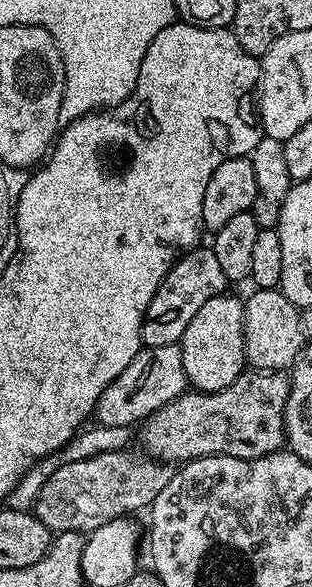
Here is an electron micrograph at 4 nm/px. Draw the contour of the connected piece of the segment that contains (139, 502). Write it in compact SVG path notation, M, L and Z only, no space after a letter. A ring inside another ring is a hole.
M119 451L92 455L92 459L82 459L79 462L62 465L40 485L38 498L34 501L32 512L55 534L80 533L89 535L94 532L96 527L100 527L112 519L134 515L137 509L143 508L142 510L145 510L154 504L156 495L160 495L160 491L164 491L164 487L168 487L172 476L169 464L153 459L145 460L137 461L130 451Z

